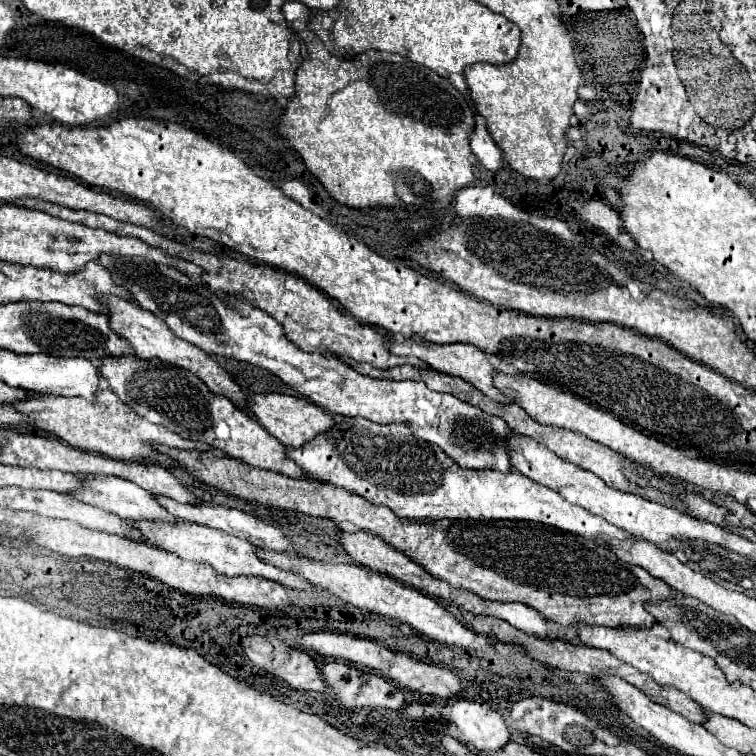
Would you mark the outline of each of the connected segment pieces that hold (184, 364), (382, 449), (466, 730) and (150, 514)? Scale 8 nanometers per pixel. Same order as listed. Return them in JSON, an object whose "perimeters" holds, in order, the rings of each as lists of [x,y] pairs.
{"perimeters":[[[[108,296],[108,318],[110,318],[108,324],[112,324],[112,330],[116,330],[118,336],[124,336],[124,340],[128,340],[132,344],[132,350],[138,358],[150,360],[150,358],[158,356],[162,362],[168,362],[168,364],[180,366],[184,370],[190,370],[212,392],[228,396],[238,408],[246,408],[246,396],[240,392],[238,384],[224,372],[224,368],[220,364],[216,364],[208,354],[204,354],[198,346],[194,346],[186,340],[180,340],[178,336],[172,336],[168,326],[158,316],[152,316],[152,312],[148,312],[144,308],[138,308],[136,304],[132,304],[128,300],[122,300],[118,296]]],[[[340,418],[324,436],[304,448],[292,448],[288,458],[310,478],[356,492],[364,500],[388,506],[408,520],[532,520],[562,528],[584,538],[630,538],[604,518],[566,502],[558,492],[520,472],[464,470],[450,456],[424,440],[416,440],[404,424],[376,424],[364,418]]],[[[460,700],[452,704],[452,720],[462,730],[464,740],[476,750],[494,752],[510,740],[504,718],[490,704]]],[[[76,474],[76,476],[84,476],[84,480],[88,480],[88,484],[84,484],[84,488],[80,488],[80,492],[70,492],[68,496],[76,496],[76,500],[84,502],[84,504],[92,504],[96,508],[104,508],[106,512],[116,512],[120,518],[128,518],[128,520],[140,520],[140,518],[148,518],[148,520],[164,520],[164,522],[178,522],[178,518],[170,516],[154,498],[150,492],[146,492],[144,488],[140,488],[134,482],[116,478],[116,476],[104,476],[104,474]]]]}

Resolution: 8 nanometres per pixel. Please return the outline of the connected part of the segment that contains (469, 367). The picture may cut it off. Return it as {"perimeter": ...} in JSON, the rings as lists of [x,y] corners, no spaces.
{"perimeter":[[[412,336],[406,338],[404,342],[398,340],[390,340],[390,350],[398,356],[416,356],[420,358],[426,366],[444,372],[444,374],[452,374],[458,378],[464,378],[466,382],[470,382],[472,386],[476,386],[482,394],[486,394],[488,398],[496,400],[496,402],[512,402],[508,396],[504,396],[502,392],[498,392],[492,384],[492,374],[494,374],[494,366],[486,360],[484,352],[478,350],[476,346],[470,344],[432,344],[428,340],[420,340],[420,336]]]}

